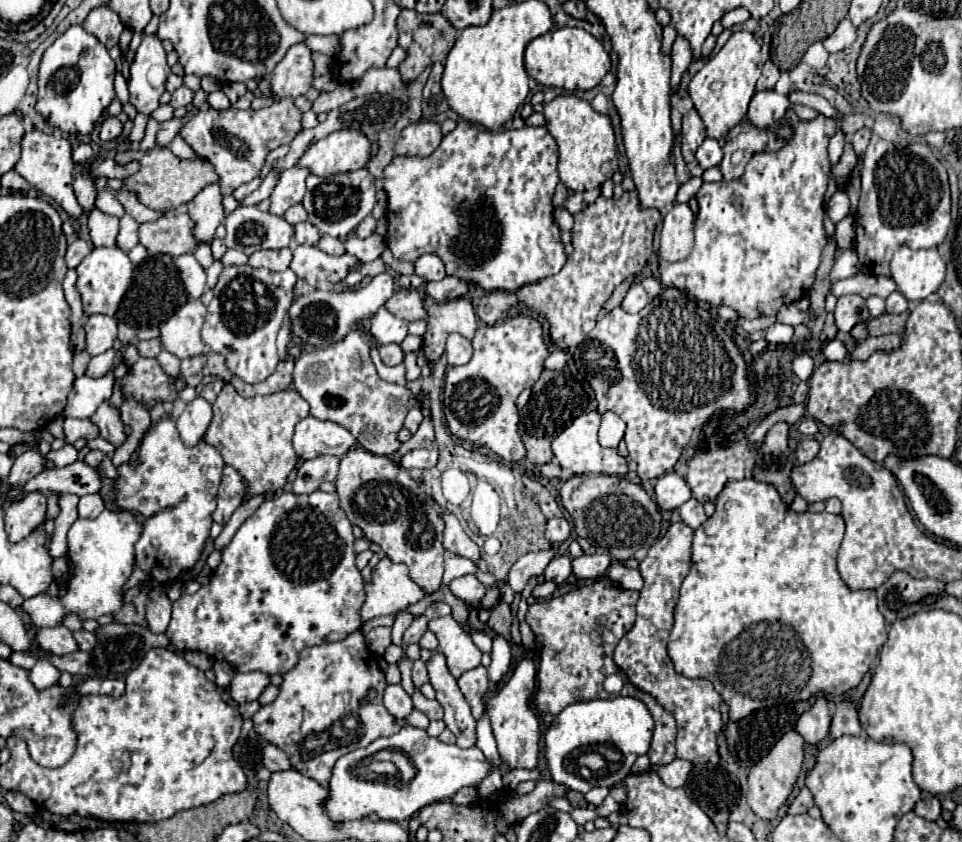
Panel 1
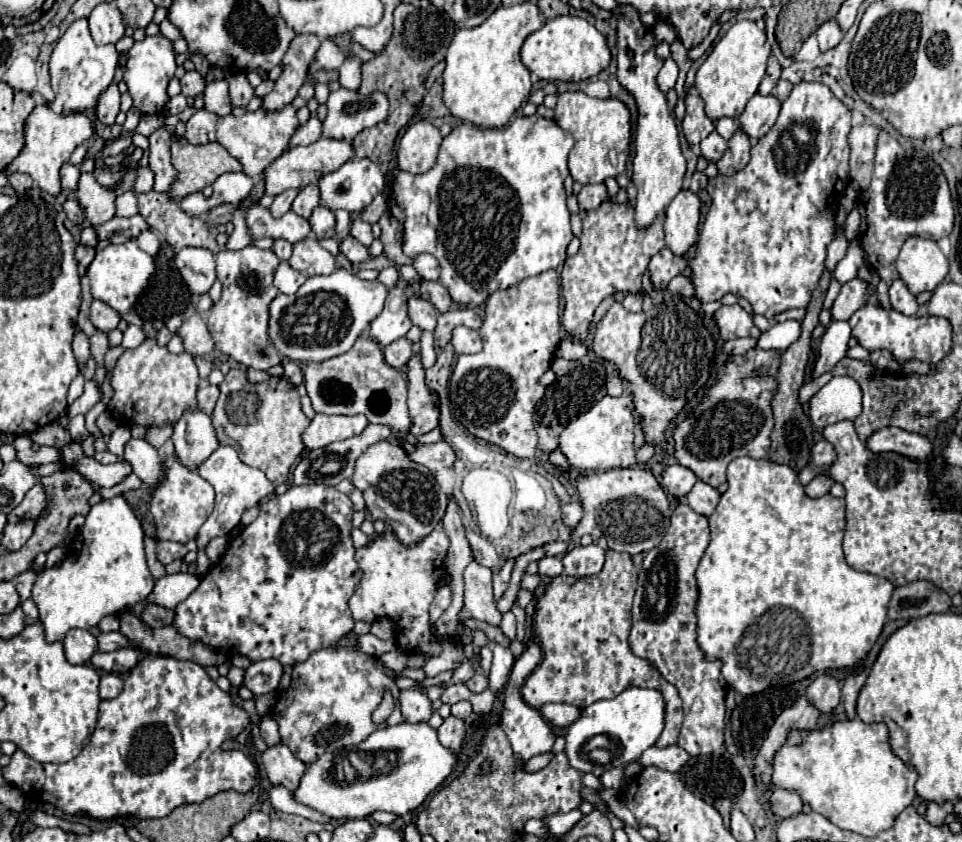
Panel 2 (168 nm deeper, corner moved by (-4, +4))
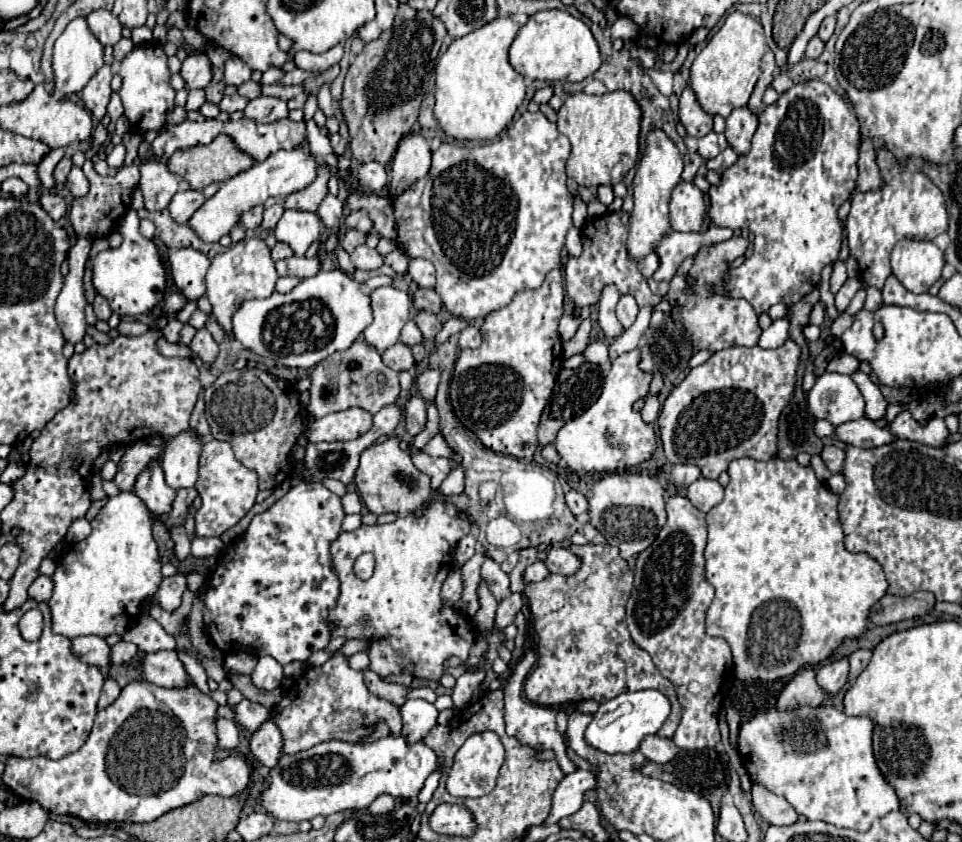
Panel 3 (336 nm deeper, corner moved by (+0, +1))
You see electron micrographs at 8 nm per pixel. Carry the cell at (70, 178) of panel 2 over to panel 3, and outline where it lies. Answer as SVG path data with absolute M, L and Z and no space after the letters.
M56 149L56 153L48 153L48 155L42 159L42 163L40 163L40 181L42 181L42 187L52 189L52 187L58 185L56 179L54 179L54 169L56 169L58 161L64 157L66 151L68 151L68 149Z

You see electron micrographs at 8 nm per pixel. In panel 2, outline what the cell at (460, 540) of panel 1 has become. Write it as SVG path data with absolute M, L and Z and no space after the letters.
M468 530L468 542L470 542L470 546L472 546L472 554L474 554L474 560L476 562L480 562L482 566L488 566L494 574L502 568L502 560L500 560L500 556L496 554L496 550L494 550L494 546L486 540L486 538L482 538L480 534L476 534L476 532L472 532L472 530Z

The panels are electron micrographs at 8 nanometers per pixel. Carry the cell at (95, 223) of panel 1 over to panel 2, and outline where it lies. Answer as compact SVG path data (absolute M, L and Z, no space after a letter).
M80 174L76 196L78 196L80 206L86 212L86 220L92 226L100 226L100 224L108 222L110 218L114 218L116 194L108 188L102 188L92 174Z

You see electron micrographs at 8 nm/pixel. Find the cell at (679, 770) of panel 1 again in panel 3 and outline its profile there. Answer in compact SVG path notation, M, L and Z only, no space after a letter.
M652 735L652 737L646 737L640 745L640 753L658 763L658 765L664 765L668 761L672 761L676 755L678 755L678 747L670 741L670 739L662 739L658 735Z

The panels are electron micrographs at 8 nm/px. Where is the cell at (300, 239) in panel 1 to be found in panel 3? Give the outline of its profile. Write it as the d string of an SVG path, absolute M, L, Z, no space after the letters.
M326 195L326 199L320 203L320 207L316 211L316 215L320 217L324 229L336 229L340 225L342 207L344 207L344 203L338 197Z

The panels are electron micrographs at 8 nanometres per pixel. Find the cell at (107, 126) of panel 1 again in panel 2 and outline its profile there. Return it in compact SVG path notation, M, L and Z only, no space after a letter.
M112 82L112 86L108 86L108 90L104 90L104 94L100 94L96 102L96 116L102 124L112 126L118 112L120 112L120 92Z

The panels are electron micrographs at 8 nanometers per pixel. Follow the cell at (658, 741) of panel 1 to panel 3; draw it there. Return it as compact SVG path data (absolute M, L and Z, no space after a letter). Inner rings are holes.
M570 545L570 551L584 555L582 569L576 575L548 575L544 581L528 583L524 589L534 631L540 637L538 661L524 683L526 699L542 707L562 709L586 699L604 703L626 691L656 689L672 703L670 717L658 731L658 737L672 739L682 715L676 691L658 673L652 657L634 645L624 619L634 581L628 563L612 545ZM582 583L586 583L586 589L578 587Z

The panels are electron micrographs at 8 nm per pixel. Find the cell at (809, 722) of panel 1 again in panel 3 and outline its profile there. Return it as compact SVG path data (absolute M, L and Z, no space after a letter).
M846 659L826 663L816 671L816 681L828 695L836 695L844 687L846 677L848 677L848 661Z

